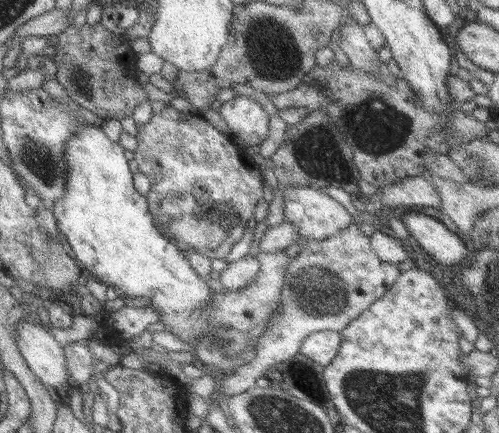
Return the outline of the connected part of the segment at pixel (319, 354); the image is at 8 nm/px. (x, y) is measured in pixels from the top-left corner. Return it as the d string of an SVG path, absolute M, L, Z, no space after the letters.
M321 330L309 334L299 346L298 353L313 361L315 364L325 367L338 352L341 338L338 332Z

